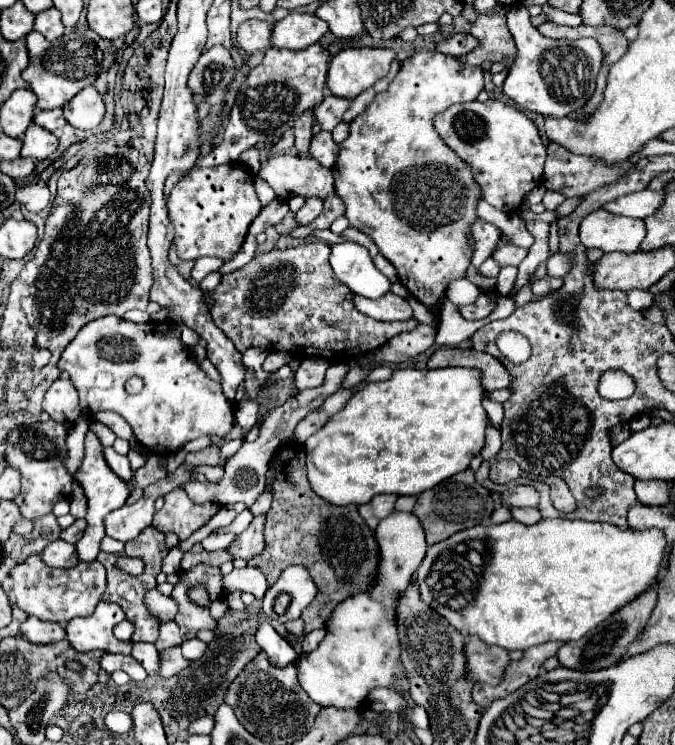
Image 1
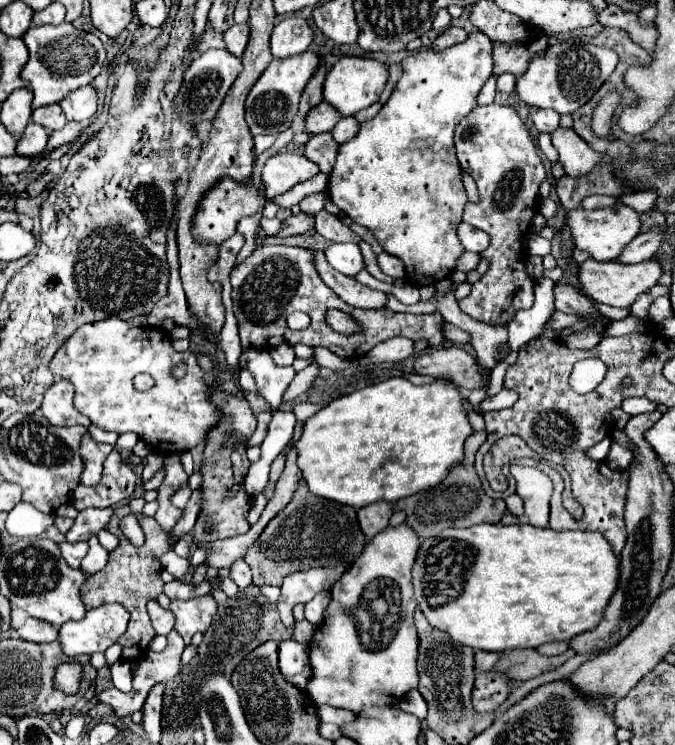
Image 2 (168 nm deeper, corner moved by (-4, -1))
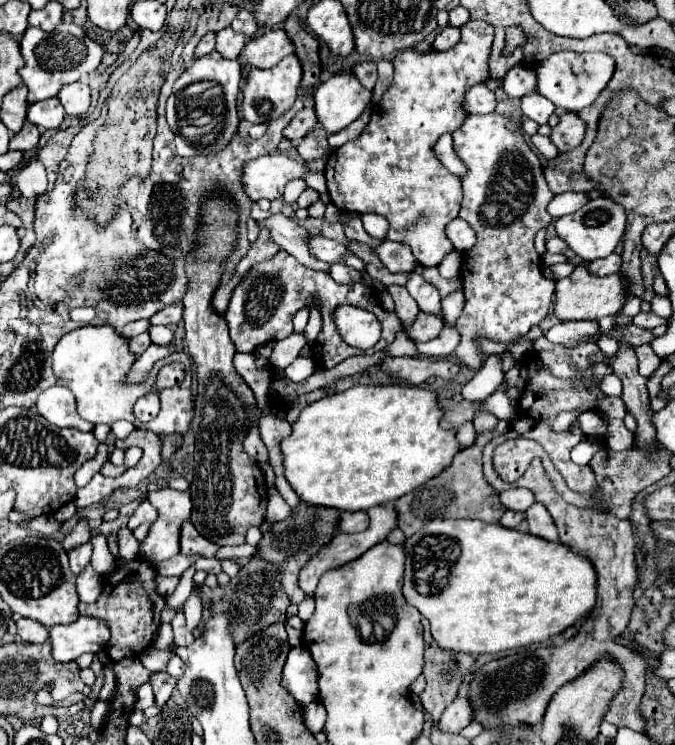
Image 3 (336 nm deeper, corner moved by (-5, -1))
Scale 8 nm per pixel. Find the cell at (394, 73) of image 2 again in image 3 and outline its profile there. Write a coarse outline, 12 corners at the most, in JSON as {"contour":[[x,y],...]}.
{"contour":[[377,61],[377,85],[373,89],[373,103],[389,89],[393,81],[393,63]]}

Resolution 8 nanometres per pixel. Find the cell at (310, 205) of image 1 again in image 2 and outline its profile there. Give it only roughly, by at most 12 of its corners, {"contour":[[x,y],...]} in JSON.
{"contour":[[302,211],[282,221],[280,237],[308,233],[314,215]]}

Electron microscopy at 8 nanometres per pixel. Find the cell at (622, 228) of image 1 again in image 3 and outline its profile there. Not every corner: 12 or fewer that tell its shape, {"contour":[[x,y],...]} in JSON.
{"contour":[[611,199],[587,201],[557,219],[555,231],[589,261],[615,251],[625,209]]}

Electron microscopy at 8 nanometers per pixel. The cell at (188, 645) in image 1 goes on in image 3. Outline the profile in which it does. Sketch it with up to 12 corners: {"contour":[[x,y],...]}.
{"contour":[[173,655],[167,661],[169,675],[181,677],[181,671],[185,671],[185,663],[179,655]]}

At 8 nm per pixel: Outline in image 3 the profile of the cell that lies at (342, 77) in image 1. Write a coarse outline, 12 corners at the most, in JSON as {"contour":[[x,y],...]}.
{"contour":[[349,75],[315,87],[315,113],[327,135],[359,119],[371,91]]}

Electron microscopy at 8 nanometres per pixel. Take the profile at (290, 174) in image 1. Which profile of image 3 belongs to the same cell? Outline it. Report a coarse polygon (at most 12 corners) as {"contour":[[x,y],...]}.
{"contour":[[283,153],[243,165],[249,199],[279,199],[287,181],[303,177],[319,193],[323,173]]}

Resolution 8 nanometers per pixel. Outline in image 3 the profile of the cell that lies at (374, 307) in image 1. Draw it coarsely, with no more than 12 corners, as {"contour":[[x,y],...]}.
{"contour":[[273,213],[257,221],[271,241],[299,263],[329,271],[327,263],[313,261],[305,245],[309,235],[295,219]]}

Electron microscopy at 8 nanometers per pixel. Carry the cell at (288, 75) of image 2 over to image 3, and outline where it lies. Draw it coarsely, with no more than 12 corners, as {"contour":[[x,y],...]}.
{"contour":[[301,63],[245,73],[241,115],[267,123],[293,107]]}

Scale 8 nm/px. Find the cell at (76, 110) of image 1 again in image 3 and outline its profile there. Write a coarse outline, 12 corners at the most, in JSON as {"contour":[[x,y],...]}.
{"contour":[[67,83],[57,93],[65,113],[83,117],[89,109],[89,85]]}

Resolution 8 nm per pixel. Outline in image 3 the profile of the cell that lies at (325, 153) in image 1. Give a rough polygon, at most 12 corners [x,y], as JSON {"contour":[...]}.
{"contour":[[315,127],[301,139],[297,153],[303,161],[329,153],[325,131]]}

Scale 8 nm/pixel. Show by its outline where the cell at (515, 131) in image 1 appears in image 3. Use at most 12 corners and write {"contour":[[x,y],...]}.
{"contour":[[499,113],[453,131],[467,167],[453,357],[515,343],[555,281],[533,239],[553,221],[539,157]]}

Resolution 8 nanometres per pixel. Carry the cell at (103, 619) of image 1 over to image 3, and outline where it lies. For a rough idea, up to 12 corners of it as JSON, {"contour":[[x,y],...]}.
{"contour":[[93,617],[49,627],[59,663],[99,653],[109,629]]}

